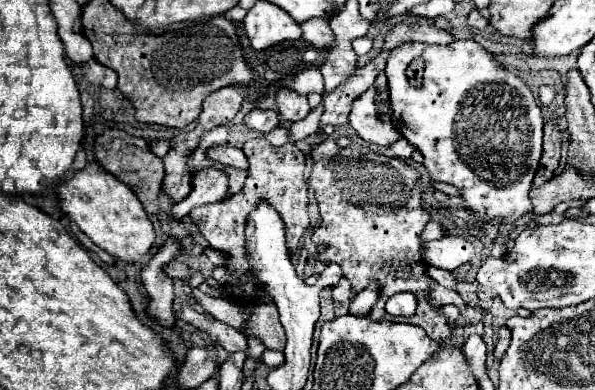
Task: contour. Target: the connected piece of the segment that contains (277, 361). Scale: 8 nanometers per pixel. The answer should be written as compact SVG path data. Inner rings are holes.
M265 349L261 358L261 362L264 362L270 368L276 368L283 364L285 361L284 354L280 351Z

